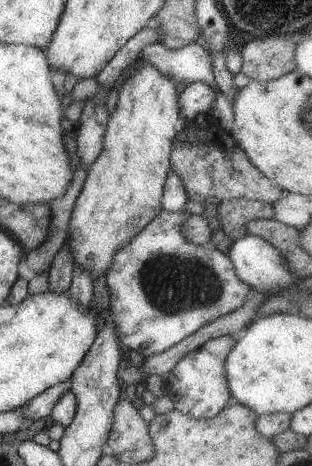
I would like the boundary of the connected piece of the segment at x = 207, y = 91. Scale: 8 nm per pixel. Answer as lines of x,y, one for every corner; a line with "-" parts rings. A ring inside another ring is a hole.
201,81
183,87
180,93
180,108
189,122
193,122
199,113
211,112
217,98
216,87
215,82
210,85

